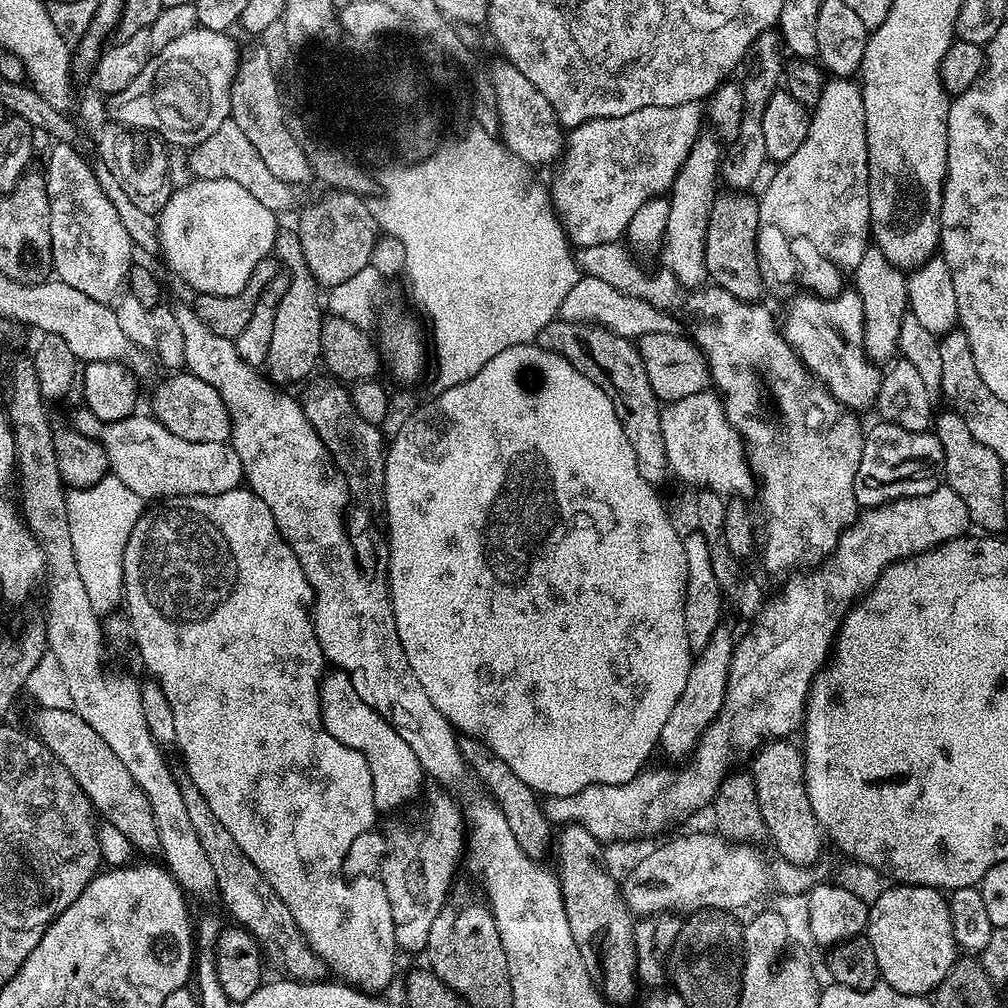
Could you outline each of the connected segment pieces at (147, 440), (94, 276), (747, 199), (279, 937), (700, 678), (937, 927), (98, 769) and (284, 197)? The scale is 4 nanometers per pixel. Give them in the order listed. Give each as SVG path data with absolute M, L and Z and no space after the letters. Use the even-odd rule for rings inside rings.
M78 406L72 414L70 426L83 436L97 440L107 454L111 475L121 479L124 486L129 487L134 494L144 501L168 499L176 496L217 496L218 494L233 492L243 483L241 458L231 443L220 442L187 442L172 434L155 417L142 412L119 419L118 422L104 423L96 418L89 408Z
M76 144L51 145L52 153L48 156L46 179L48 182L48 201L50 202L50 236L52 238L51 271L55 279L66 282L66 286L74 286L74 290L82 290L86 298L94 298L98 302L111 305L121 295L128 279L128 273L134 267L132 261L132 236L116 209L116 204L104 193L100 180L88 160L79 152Z
M726 192L717 195L715 202L712 204L707 224L707 232L712 232L712 240L706 240L706 244L712 244L712 248L705 248L705 264L708 271L708 280L714 282L715 287L726 290L732 296L736 296L739 300L745 302L756 302L761 299L760 288L762 281L758 275L756 265L756 243L753 242L752 236L748 236L748 232L757 232L759 228L760 206L759 201L754 196L750 197L750 194L746 192ZM740 232L744 232L744 236L748 236L748 240L728 240L728 236L740 236ZM728 244L732 244L732 248L745 248L746 250L744 252L716 252L716 248L728 248Z
M191 782L183 785L186 811L190 814L190 822L194 822L194 830L198 834L198 842L202 842L202 850L206 850L206 858L210 858L210 866L214 866L216 875L216 889L218 896L224 899L224 904L241 928L248 929L265 949L272 951L272 960L281 968L283 975L289 980L305 982L320 982L329 975L330 969L318 954L314 954L312 947L306 942L302 930L294 922L294 914L286 910L286 902L274 894L270 882L266 882L264 875L242 854L242 846L234 842L230 830L214 818L206 798Z
M722 626L718 630L714 630L710 642L706 642L706 650L695 655L690 666L690 674L686 678L686 687L682 689L678 702L674 702L674 710L670 710L669 716L666 717L666 726L662 726L658 745L661 753L664 751L666 755L683 761L695 752L696 744L702 738L702 734L715 722L716 715L724 705L728 671L735 648L734 635L732 636L728 626Z
M899 882L893 883L891 886L893 888L886 889L876 901L874 899L871 901L866 935L870 946L874 946L874 958L878 958L881 981L902 994L927 997L936 991L942 978L946 978L950 966L954 966L954 962L958 958L954 930L950 926L948 898L941 889L930 886Z
M40 708L37 713L36 728L34 727L36 739L48 747L50 754L54 754L54 758L58 758L58 762L62 762L66 770L70 770L70 778L78 782L93 809L99 815L101 812L107 823L113 824L123 832L137 853L155 853L160 847L160 842L150 802L146 802L146 794L142 794L138 782L130 778L130 770L126 770L126 766L122 766L114 750L106 746L106 738L101 738L91 728L90 722L86 722L86 718L82 718L72 709Z
M231 118L222 122L218 130L210 138L206 138L201 144L193 147L187 154L188 168L197 180L213 180L214 178L226 178L230 182L238 182L238 186L246 186L250 194L254 194L255 200L262 202L266 210L283 214L288 212L296 204L297 185L282 182L282 178L274 178L274 173L262 162L257 141L251 140L244 133L245 125Z

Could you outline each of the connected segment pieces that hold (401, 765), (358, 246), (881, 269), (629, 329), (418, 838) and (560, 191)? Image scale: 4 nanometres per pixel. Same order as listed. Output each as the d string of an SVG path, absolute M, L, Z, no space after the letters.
M325 671L320 679L320 713L326 730L338 738L342 746L350 746L350 750L358 750L358 754L366 758L366 766L370 766L370 778L374 778L374 806L377 813L392 812L410 803L419 794L422 769L418 758L414 758L414 750L406 746L398 730L383 723L379 714L366 706L362 698L358 698L358 690L354 690L354 682L348 673Z
M328 190L321 200L316 200L300 216L298 233L310 274L319 287L329 290L353 277L371 262L371 251L378 239L378 227L368 209L365 197L355 192Z
M869 246L862 254L862 262L858 262L854 276L856 276L854 291L862 300L866 354L873 362L888 359L891 361L898 352L898 330L908 306L908 282L905 273L892 265L882 250Z
M583 275L574 284L560 306L559 317L576 323L595 323L608 328L620 337L637 340L648 333L674 333L681 331L676 314L667 309L654 307L644 299L622 294L620 290L600 278Z
M438 792L428 804L420 826L402 828L388 836L388 851L378 871L390 901L391 917L395 924L395 942L401 951L423 953L428 947L431 923L438 916L451 887L460 858L466 852L466 821L459 803L446 792Z
M700 102L682 106L642 106L634 114L587 120L567 133L560 169L550 181L552 207L564 225L564 234L577 249L617 243L628 231L630 218L646 202L664 196L678 178L678 170L686 162L696 137L701 135L706 108Z

